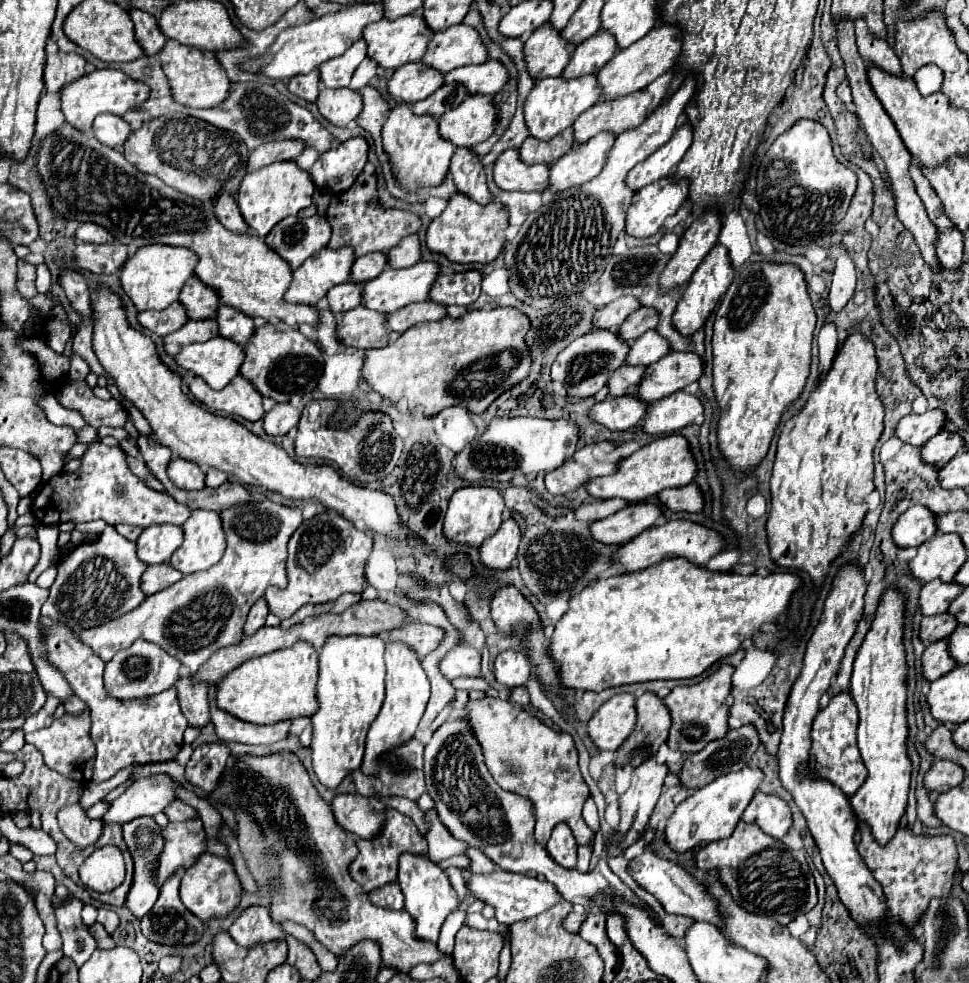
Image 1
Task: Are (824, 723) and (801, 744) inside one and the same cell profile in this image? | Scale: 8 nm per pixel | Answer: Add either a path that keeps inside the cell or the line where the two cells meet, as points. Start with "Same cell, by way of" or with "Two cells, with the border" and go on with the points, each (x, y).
Two cells, with the border (820, 711), (815, 716), (811, 732), (812, 746), (809, 769), (814, 777), (829, 780), (829, 782), (838, 786), (845, 793), (845, 796), (849, 797)

